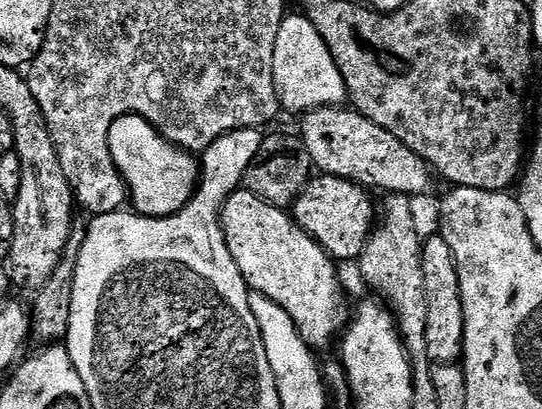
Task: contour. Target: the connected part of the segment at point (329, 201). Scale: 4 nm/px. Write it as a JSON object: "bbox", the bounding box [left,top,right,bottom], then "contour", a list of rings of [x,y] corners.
{"bbox":[292,174,376,263],"contour":[[[331,174],[311,177],[310,183],[300,192],[292,207],[292,217],[302,230],[307,230],[324,249],[330,253],[331,258],[339,263],[350,262],[361,258],[364,248],[368,244],[370,235],[376,225],[374,218],[374,202],[370,199],[371,191],[357,182],[349,182]]]}

